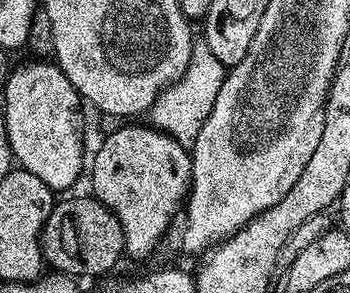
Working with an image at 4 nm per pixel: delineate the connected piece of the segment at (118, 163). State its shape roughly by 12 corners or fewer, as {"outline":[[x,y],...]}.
{"outline":[[121,124],[92,155],[92,197],[145,258],[193,180],[190,151]]}

